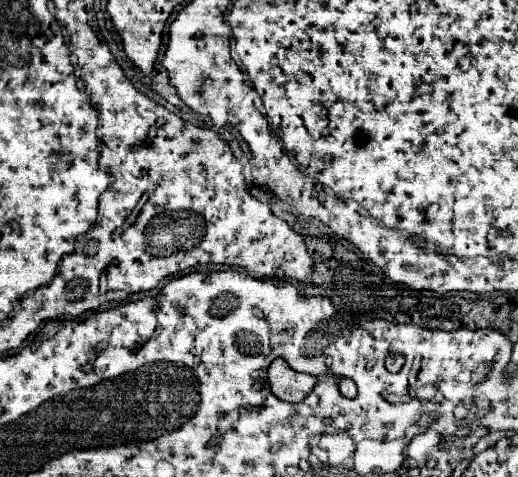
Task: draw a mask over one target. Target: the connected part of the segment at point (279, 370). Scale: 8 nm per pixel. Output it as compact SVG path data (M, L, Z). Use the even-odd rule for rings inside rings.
M275 360L267 372L271 392L287 402L299 402L313 390L317 378L291 370L283 360Z

